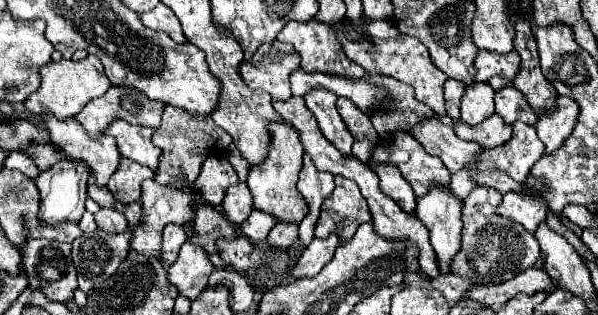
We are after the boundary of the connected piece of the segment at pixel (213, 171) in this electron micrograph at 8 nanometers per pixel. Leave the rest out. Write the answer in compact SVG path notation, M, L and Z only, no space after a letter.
M212 155L202 165L200 177L196 181L196 191L206 203L218 207L224 199L226 189L236 183L238 183L238 175L230 165L230 161L226 157Z

